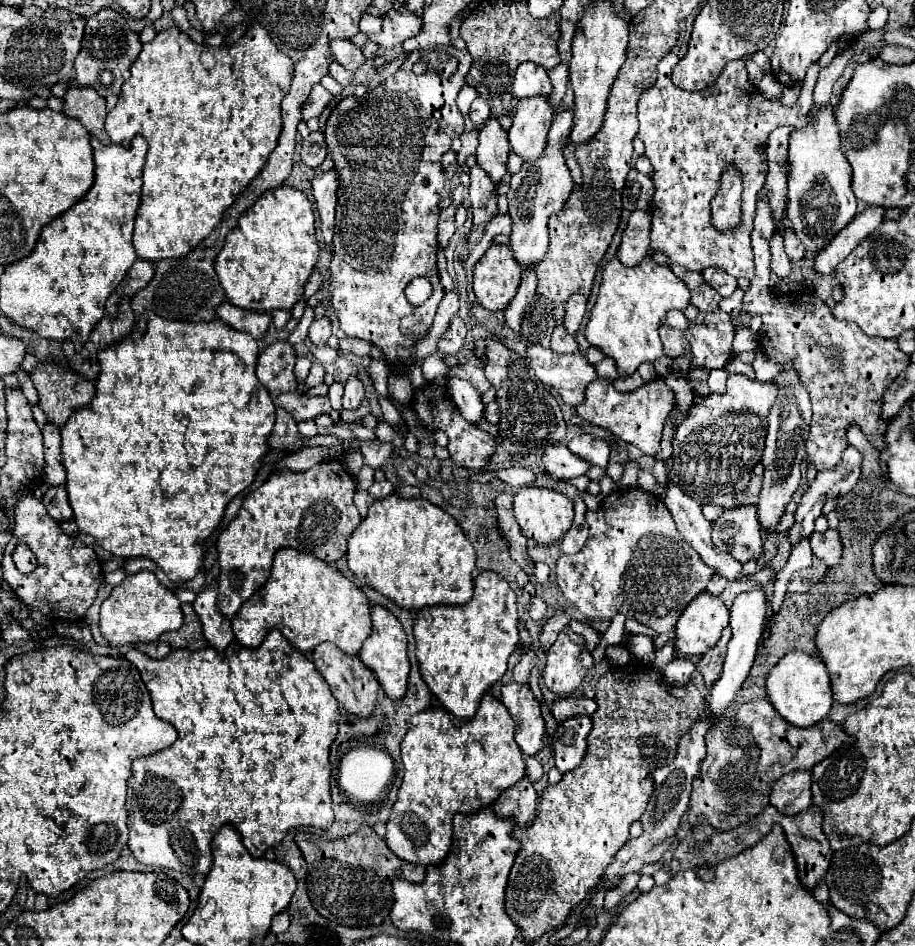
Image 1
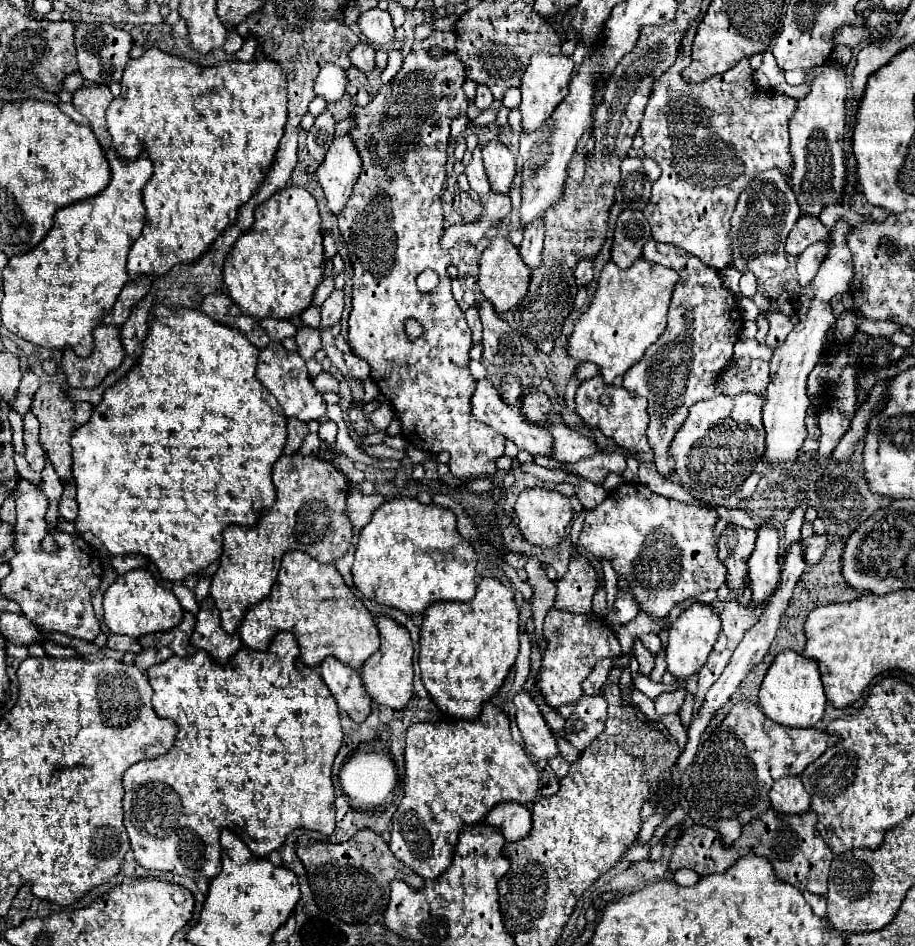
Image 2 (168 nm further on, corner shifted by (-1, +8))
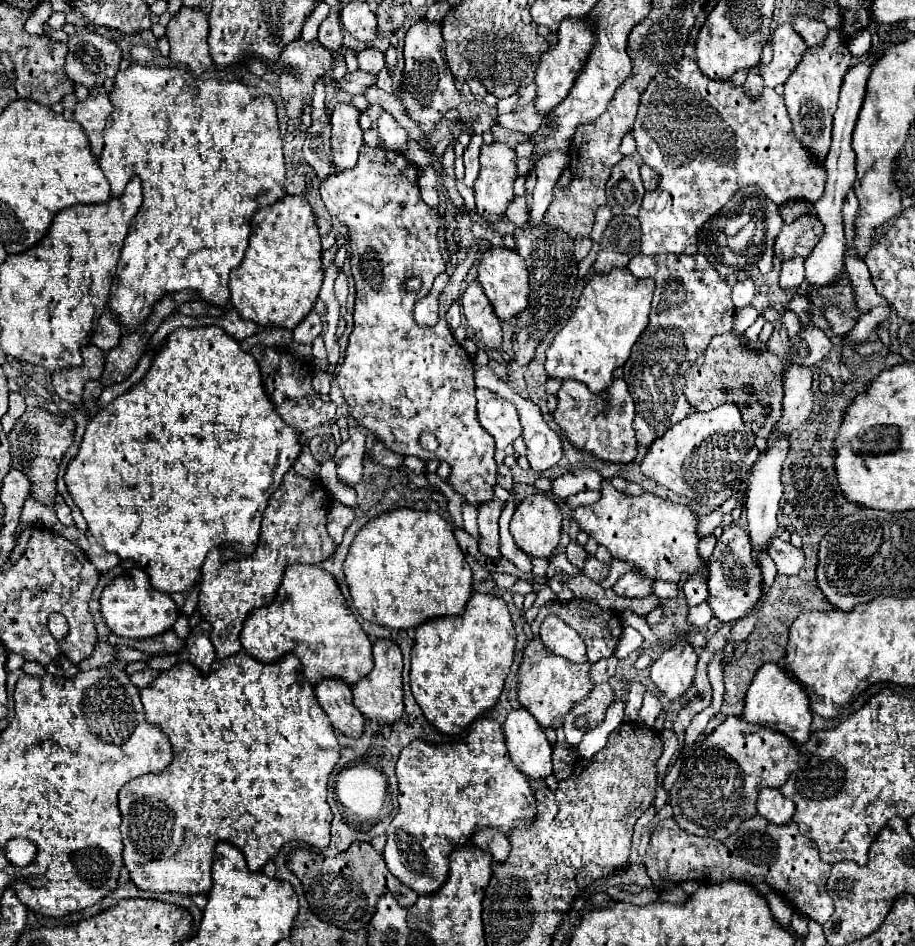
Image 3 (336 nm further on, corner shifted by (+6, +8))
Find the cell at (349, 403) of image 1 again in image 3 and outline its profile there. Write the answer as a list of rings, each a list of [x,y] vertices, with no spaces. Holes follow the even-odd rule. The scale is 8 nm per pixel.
[[[348,425],[348,433],[350,433],[350,439],[338,447],[334,461],[338,463],[340,479],[354,487],[362,477],[362,459],[364,459],[366,437],[358,425]]]

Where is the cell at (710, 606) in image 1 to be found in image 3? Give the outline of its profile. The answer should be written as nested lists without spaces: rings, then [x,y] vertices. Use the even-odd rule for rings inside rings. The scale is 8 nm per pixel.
[[[688,639],[670,645],[650,667],[650,679],[654,681],[656,691],[664,693],[668,699],[682,697],[682,693],[692,685],[696,663],[698,653]]]

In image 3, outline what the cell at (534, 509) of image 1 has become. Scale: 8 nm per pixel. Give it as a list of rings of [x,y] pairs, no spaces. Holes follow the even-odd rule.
[[[526,495],[510,521],[510,533],[516,545],[534,557],[550,557],[560,543],[562,511],[548,495]]]

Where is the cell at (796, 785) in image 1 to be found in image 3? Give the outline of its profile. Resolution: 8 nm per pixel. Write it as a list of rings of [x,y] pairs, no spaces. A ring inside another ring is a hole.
[[[764,787],[758,797],[758,813],[770,823],[788,823],[796,811],[794,801],[784,797],[780,789]]]

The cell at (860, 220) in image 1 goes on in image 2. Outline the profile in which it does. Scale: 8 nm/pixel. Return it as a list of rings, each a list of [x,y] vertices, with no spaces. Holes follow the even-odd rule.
[[[829,239],[821,241],[817,245],[809,245],[809,249],[805,249],[805,253],[801,253],[797,257],[797,275],[799,275],[799,285],[809,285],[813,281],[813,275],[817,273],[821,261],[825,259],[829,247]]]

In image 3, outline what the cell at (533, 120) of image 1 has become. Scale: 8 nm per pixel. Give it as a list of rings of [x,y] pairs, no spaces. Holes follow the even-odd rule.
[[[566,19],[562,21],[560,29],[558,29],[558,43],[556,47],[550,47],[538,61],[538,69],[536,69],[536,77],[534,77],[534,85],[536,85],[536,99],[532,101],[538,113],[546,113],[550,109],[554,109],[570,91],[578,71],[582,69],[590,49],[594,45],[594,37],[592,31],[586,25],[586,19],[582,21],[574,21],[574,19]]]

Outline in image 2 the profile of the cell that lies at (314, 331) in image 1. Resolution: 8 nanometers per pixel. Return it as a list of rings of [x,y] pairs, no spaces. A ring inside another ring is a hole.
[[[333,289],[333,293],[321,305],[321,325],[323,327],[333,327],[341,321],[341,313],[343,313],[343,307],[345,307],[343,299],[345,299],[345,291]]]

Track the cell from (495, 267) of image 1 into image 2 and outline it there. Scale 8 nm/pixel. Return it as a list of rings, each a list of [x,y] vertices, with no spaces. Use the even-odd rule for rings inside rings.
[[[499,237],[489,241],[487,249],[479,259],[479,287],[483,295],[493,303],[497,313],[505,313],[513,309],[517,303],[521,303],[521,299],[527,295],[529,289],[529,277],[531,277],[529,267],[521,261],[517,247],[509,239]]]

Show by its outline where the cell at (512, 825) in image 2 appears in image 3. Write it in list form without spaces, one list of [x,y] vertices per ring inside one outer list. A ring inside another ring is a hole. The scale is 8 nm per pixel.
[[[478,829],[474,837],[470,839],[472,845],[478,845],[480,849],[486,849],[494,855],[496,861],[504,861],[510,853],[510,841],[508,835],[498,831],[498,829]]]

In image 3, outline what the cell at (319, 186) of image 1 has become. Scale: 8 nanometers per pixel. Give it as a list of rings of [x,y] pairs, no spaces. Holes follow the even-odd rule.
[[[338,103],[332,119],[332,167],[336,173],[354,169],[362,147],[362,129],[358,125],[360,111],[350,103]]]

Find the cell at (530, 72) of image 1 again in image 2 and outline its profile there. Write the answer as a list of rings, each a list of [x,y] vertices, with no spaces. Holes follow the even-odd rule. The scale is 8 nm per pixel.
[[[509,89],[509,91],[505,93],[505,97],[501,99],[503,107],[507,107],[507,109],[515,109],[515,107],[519,107],[519,101],[521,101],[521,93],[519,93],[519,89]]]

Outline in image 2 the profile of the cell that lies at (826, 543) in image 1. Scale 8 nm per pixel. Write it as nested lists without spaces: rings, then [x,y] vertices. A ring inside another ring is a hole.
[[[811,535],[809,539],[805,539],[801,545],[803,545],[803,553],[805,553],[805,563],[809,565],[815,565],[823,551],[825,551],[825,543],[827,543],[827,537],[825,535]]]

